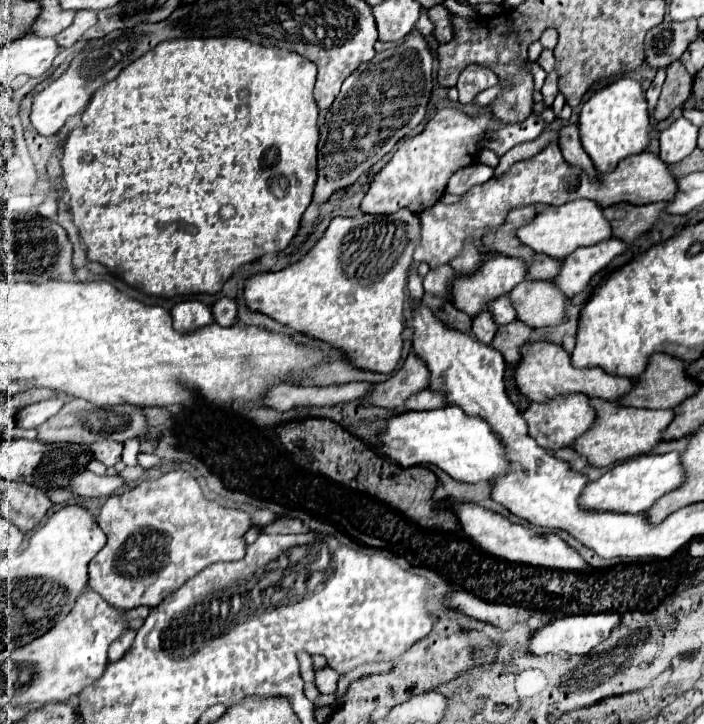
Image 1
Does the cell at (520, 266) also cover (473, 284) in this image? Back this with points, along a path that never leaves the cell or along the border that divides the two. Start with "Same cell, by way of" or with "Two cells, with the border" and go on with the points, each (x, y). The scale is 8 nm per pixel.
Same cell, by way of (495, 270)

